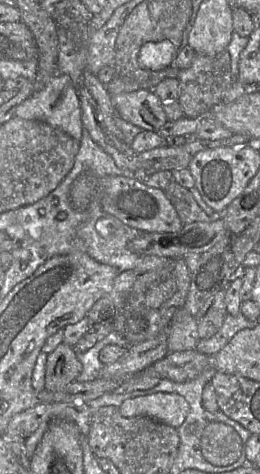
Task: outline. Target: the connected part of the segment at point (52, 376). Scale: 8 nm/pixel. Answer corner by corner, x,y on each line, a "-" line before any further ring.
62,342
48,354
45,373
45,389
56,392
76,381
82,372
82,364
73,347

